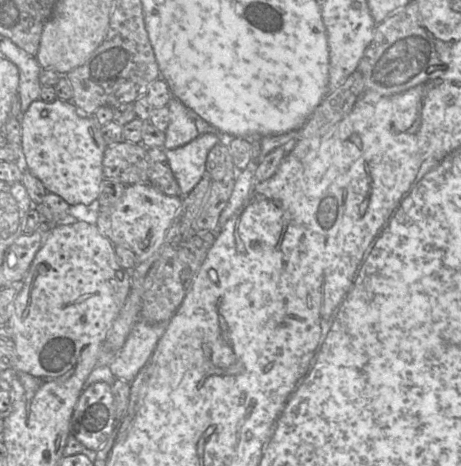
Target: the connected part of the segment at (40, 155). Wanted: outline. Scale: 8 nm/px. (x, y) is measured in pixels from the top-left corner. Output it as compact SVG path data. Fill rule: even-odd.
M58 98L52 102L34 101L21 115L21 147L28 169L45 186L46 190L62 197L70 206L90 205L98 200L100 185L104 179L103 156L107 145L100 133L101 126L93 115L81 113L72 101Z

